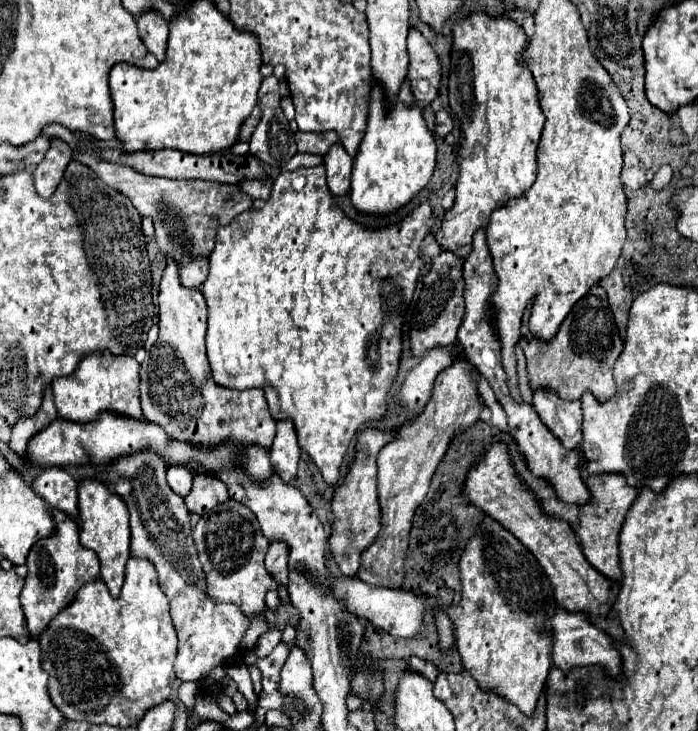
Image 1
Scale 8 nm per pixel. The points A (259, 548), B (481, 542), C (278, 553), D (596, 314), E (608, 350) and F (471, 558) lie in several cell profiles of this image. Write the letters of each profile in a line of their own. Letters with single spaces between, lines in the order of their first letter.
A
B F
C
D E

